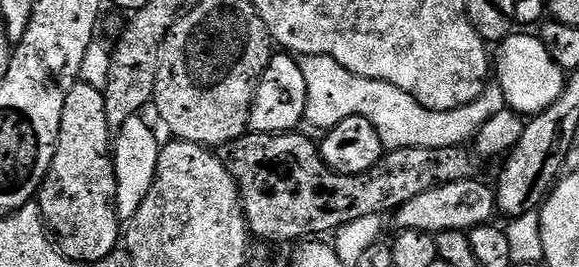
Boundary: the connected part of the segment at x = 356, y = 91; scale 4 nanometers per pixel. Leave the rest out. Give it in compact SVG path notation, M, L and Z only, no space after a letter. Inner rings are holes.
M307 55L300 58L303 79L307 82L307 111L305 121L320 131L334 129L343 119L362 117L375 123L375 131L383 139L386 150L407 147L451 147L464 146L476 138L483 125L499 111L507 108L503 91L496 83L486 84L483 95L471 103L451 111L435 111L420 105L407 91L399 91L391 83L367 79L347 71L335 59L327 55Z

